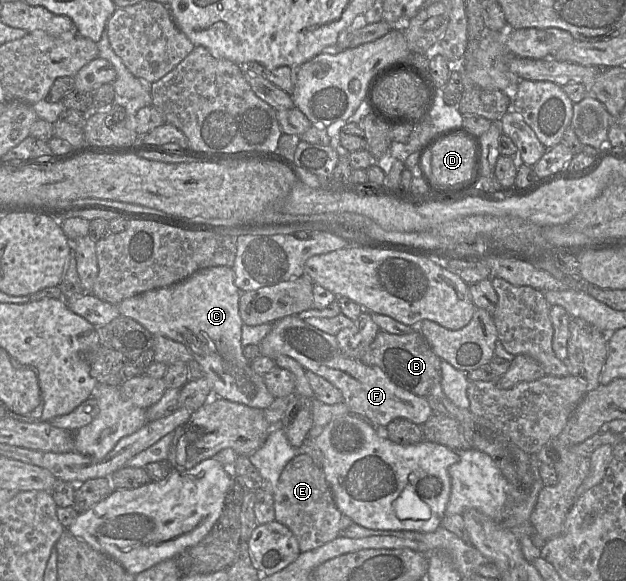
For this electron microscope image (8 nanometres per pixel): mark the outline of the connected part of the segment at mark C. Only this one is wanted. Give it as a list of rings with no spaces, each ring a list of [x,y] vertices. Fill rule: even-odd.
[[[227,266],[209,267],[195,272],[185,280],[172,286],[146,291],[124,299],[118,304],[120,314],[134,319],[153,336],[165,336],[182,343],[193,358],[202,366],[204,374],[212,383],[213,390],[223,399],[265,410],[275,397],[268,391],[263,376],[251,367],[243,354],[241,343],[243,321],[239,313],[241,291],[235,285],[235,275]]]

